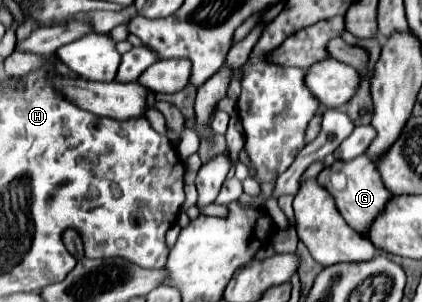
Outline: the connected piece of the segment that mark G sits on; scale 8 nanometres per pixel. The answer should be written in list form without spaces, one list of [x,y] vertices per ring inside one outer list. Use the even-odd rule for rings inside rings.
[[[359,156],[359,158],[351,160],[351,162],[339,162],[337,160],[337,162],[333,162],[333,166],[323,168],[321,174],[317,176],[317,180],[319,180],[319,184],[323,188],[327,188],[333,194],[333,198],[337,202],[337,208],[339,208],[341,216],[345,218],[345,222],[355,232],[359,232],[363,238],[367,238],[369,228],[371,228],[371,222],[375,222],[375,218],[385,210],[387,202],[391,202],[391,198],[393,198],[393,194],[385,188],[379,170],[373,166],[373,162],[369,162],[367,156]],[[335,172],[341,172],[341,174],[347,176],[347,186],[343,190],[339,190],[339,192],[331,184],[331,174],[335,174]]]

